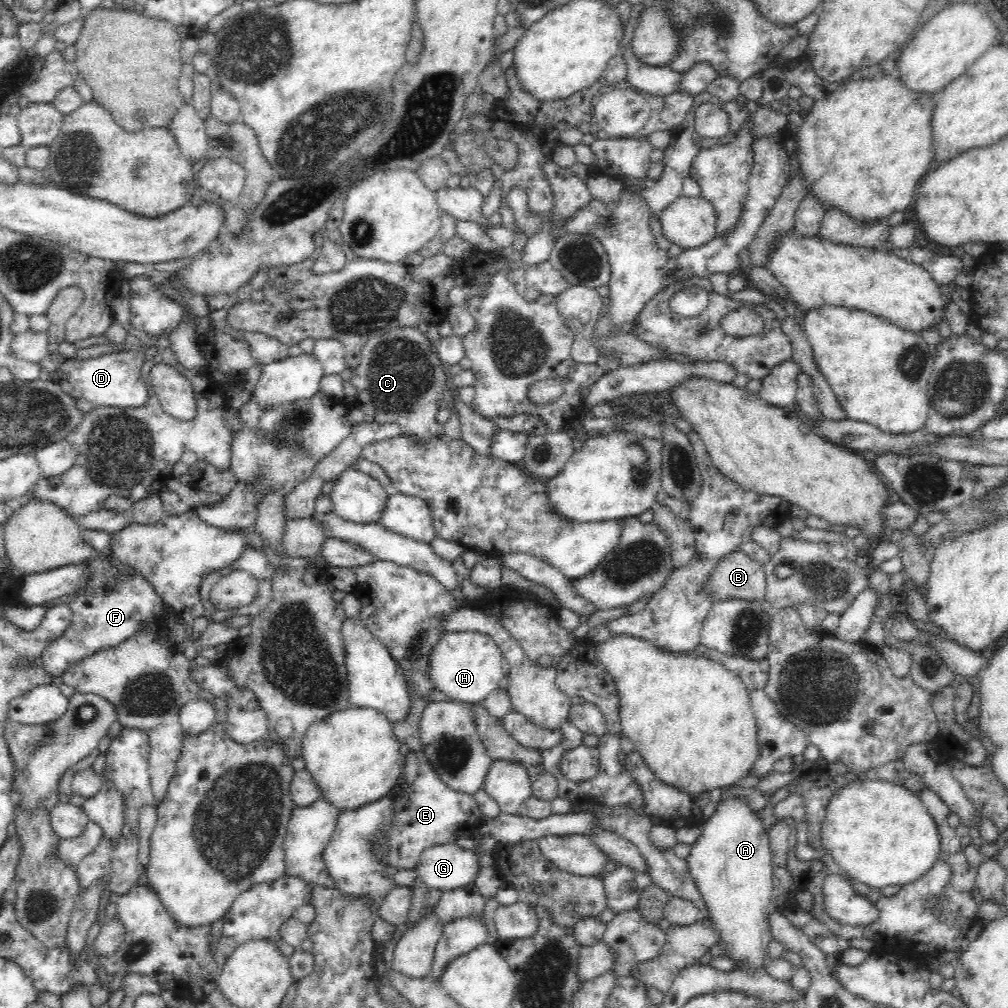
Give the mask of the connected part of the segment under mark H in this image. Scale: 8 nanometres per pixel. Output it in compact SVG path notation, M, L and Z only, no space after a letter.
M462 630L462 632L444 633L443 637L434 645L429 660L429 675L435 688L444 692L452 701L481 703L487 694L499 687L498 682L506 675L506 670L502 668L503 663L501 648L495 640L492 640L487 634Z

